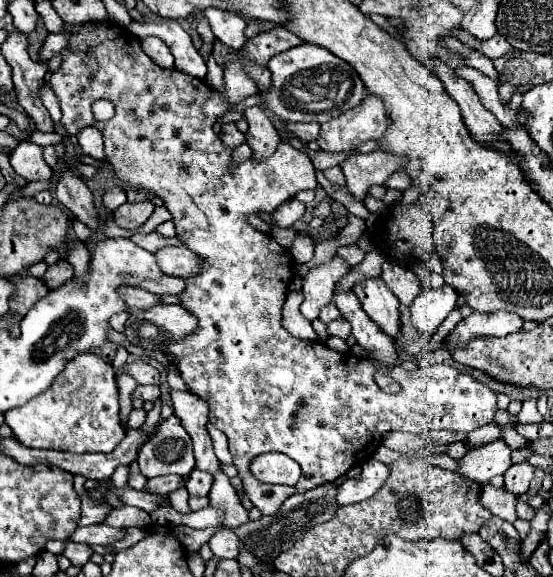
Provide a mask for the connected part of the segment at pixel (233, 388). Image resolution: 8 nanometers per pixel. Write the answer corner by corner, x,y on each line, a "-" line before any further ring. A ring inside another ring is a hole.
114,21
68,25
66,33
72,33
72,37
66,47
64,61
50,77
50,87
60,99
62,107
60,125
66,129
68,137
78,135
84,127
100,129
104,137
106,161
112,165
118,179
160,197
166,209
172,213
178,233
176,237
202,261
200,271
186,279
186,287
178,295
180,305
198,319
198,327
180,341
166,345
164,353
171,349
184,383
192,393
208,403
210,421
228,437
244,493
254,507
258,507
264,515
276,515
280,505
290,495
304,493
322,483
334,481
360,461
368,461
380,447
382,435
386,431
424,433
448,429
454,433
470,433
492,421
492,415
498,409
496,395
488,385
474,379
470,373
462,373
456,367
444,363
418,367
416,371
406,371
400,365
394,365
388,369
388,375
402,385
402,391
398,395
386,395
380,391
380,387
376,387
374,375
378,371
378,363
374,359
360,359
352,353
344,355
332,351
324,343
318,343
316,355
310,341
296,339
282,327
282,305
288,295
288,285
296,277
296,263
292,253
278,245
272,235
256,231
248,223
248,215
272,213
282,201
292,199
298,191
316,189
318,181
314,177
312,161
306,153
294,149
290,143
280,143
274,155
270,155
266,161
250,157
234,165
234,149
226,147
220,135
214,133
214,123
242,99
258,93
258,85
244,67
244,61
266,67
274,55
304,43
300,37
280,25
280,31
266,31
248,39
238,51
234,51
232,61
224,69
224,91
214,91
202,79
190,77
178,69
158,67
142,51
140,39
130,35
124,25
-
96,99
110,99
114,103
116,115
110,121
94,119
90,107
-
268,451
286,453
302,467
302,477
294,487
266,485
250,473
250,461
256,455

